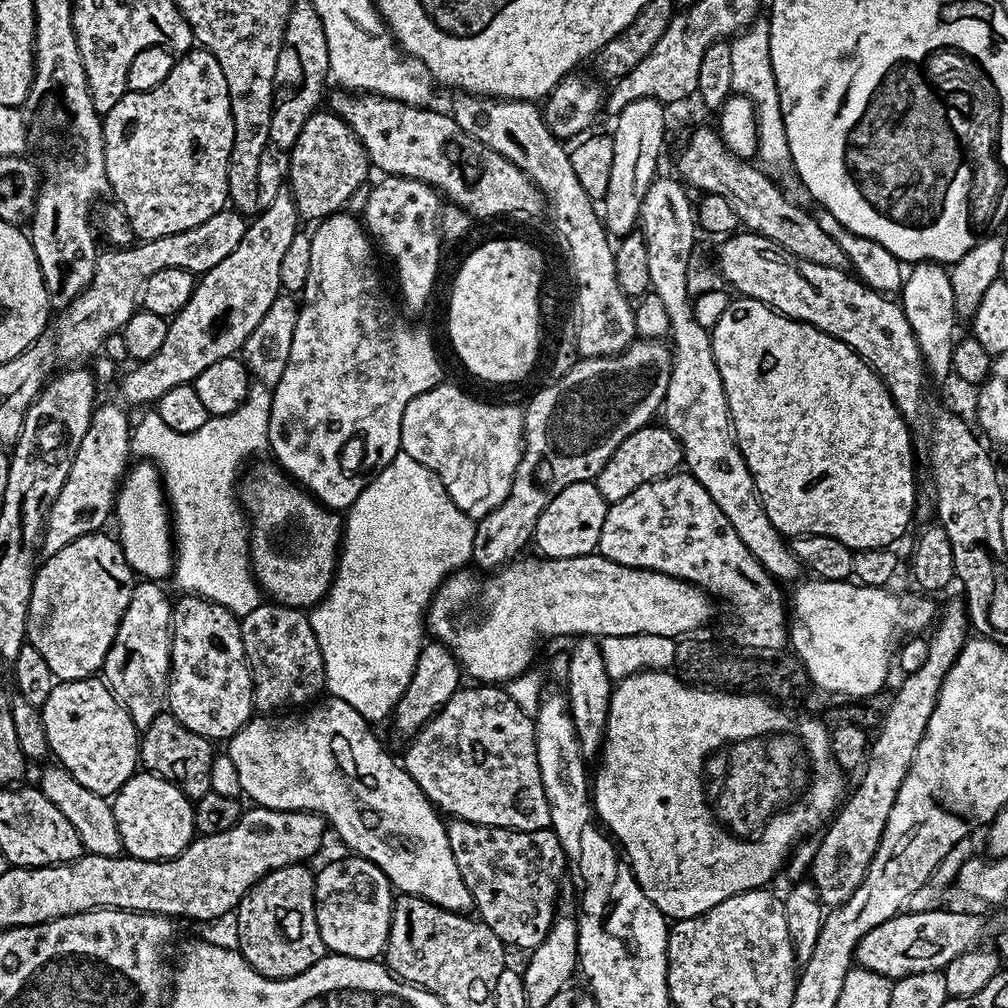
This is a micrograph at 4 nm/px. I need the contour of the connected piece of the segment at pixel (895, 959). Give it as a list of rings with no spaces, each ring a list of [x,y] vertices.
[[[935,908],[922,912],[901,912],[876,926],[859,940],[855,963],[891,980],[910,974],[943,971],[956,957],[979,947],[988,930],[984,917],[972,912]]]

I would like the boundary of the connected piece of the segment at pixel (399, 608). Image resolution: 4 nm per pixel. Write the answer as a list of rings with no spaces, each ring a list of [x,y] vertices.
[[[402,450],[347,509],[346,539],[336,565],[336,577],[324,599],[311,609],[310,619],[322,650],[327,691],[332,691],[335,699],[354,706],[364,720],[387,721],[398,698],[410,686],[414,662],[418,662],[420,649],[426,643],[425,613],[432,595],[447,576],[471,561],[475,533],[476,524],[454,506],[438,477]]]

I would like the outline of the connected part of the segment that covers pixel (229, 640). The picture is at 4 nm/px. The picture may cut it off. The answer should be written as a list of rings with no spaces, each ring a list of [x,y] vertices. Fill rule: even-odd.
[[[184,594],[179,598],[172,609],[172,671],[168,673],[166,708],[186,730],[194,730],[194,734],[202,734],[213,742],[227,742],[254,715],[252,675],[244,657],[240,620],[226,606],[204,596]]]

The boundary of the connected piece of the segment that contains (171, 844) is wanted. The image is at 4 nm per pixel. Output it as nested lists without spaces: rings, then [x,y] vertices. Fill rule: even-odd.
[[[150,772],[133,774],[111,801],[123,851],[136,859],[174,859],[194,839],[193,801]]]

